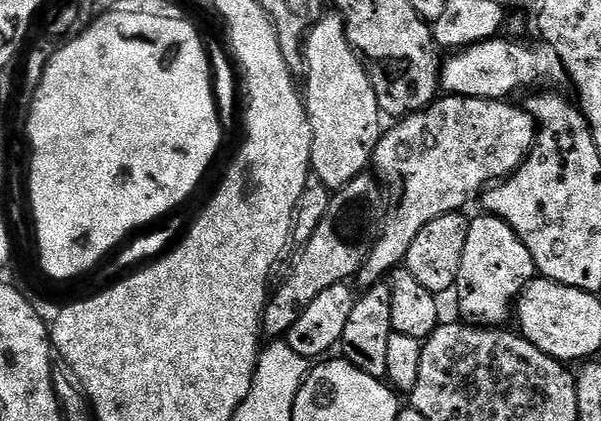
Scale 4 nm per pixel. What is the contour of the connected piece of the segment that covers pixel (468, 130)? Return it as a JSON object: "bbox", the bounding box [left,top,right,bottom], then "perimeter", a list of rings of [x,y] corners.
{"bbox":[357,96,536,284],"perimeter":[[[439,96],[430,106],[424,110],[417,111],[416,114],[409,114],[406,118],[398,119],[394,123],[395,127],[391,131],[384,133],[380,137],[379,143],[375,146],[373,155],[373,173],[380,183],[399,182],[399,199],[391,206],[391,211],[386,211],[385,217],[381,222],[381,229],[378,231],[374,244],[371,250],[367,253],[366,260],[363,261],[363,266],[360,268],[357,275],[358,281],[363,281],[363,284],[374,284],[380,280],[386,279],[391,271],[404,265],[407,253],[409,252],[409,244],[413,244],[413,239],[417,237],[417,232],[421,232],[421,228],[425,228],[425,224],[429,224],[429,220],[437,220],[437,216],[445,216],[453,214],[464,209],[463,205],[470,200],[471,197],[478,195],[484,188],[490,187],[492,184],[498,183],[500,180],[509,177],[521,163],[527,158],[528,151],[531,150],[532,143],[535,142],[536,124],[534,118],[527,113],[520,105],[510,106],[512,103],[507,100],[498,98],[461,98],[458,96]]]}

